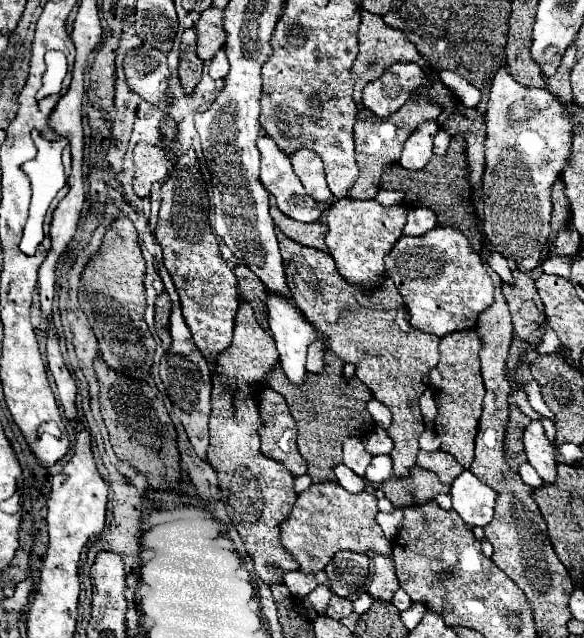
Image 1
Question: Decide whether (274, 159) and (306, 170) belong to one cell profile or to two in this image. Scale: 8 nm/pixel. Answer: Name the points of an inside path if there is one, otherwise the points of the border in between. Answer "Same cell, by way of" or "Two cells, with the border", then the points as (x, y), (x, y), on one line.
Two cells, with the border (290, 157), (293, 170), (297, 174), (298, 179), (301, 179), (307, 194), (313, 200), (316, 200), (318, 205), (322, 206), (322, 214), (319, 221)

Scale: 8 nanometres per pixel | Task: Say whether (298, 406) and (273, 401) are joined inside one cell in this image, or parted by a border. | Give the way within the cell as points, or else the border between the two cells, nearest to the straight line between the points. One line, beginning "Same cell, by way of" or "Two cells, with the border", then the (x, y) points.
Two cells, with the border (264, 385), (279, 392), (287, 401), (289, 412), (296, 420), (296, 443), (299, 454), (307, 463), (307, 473)

